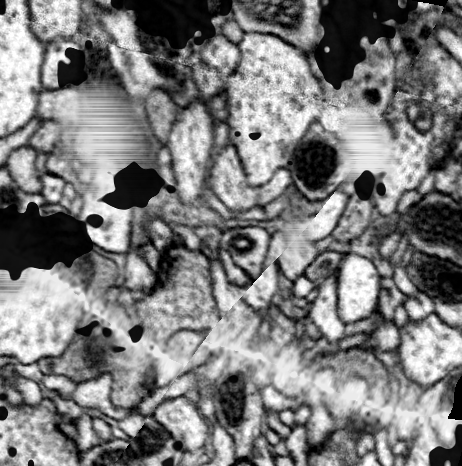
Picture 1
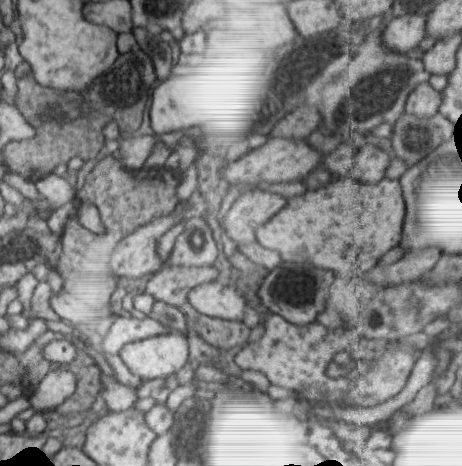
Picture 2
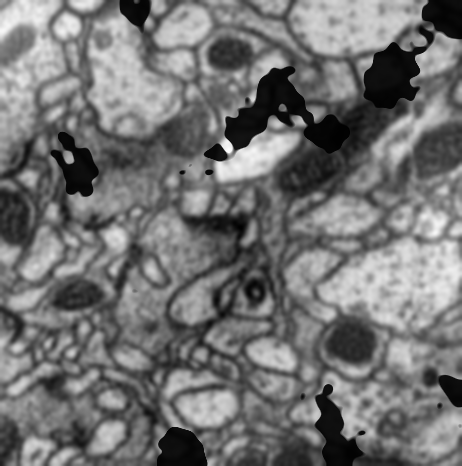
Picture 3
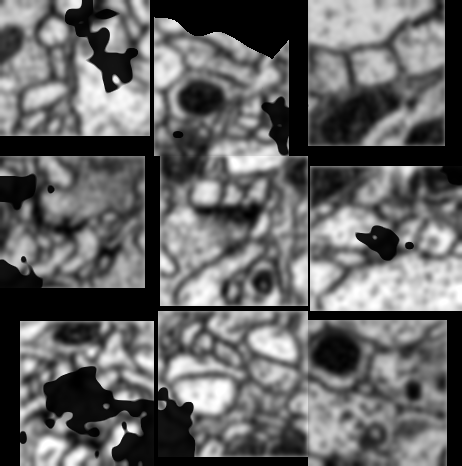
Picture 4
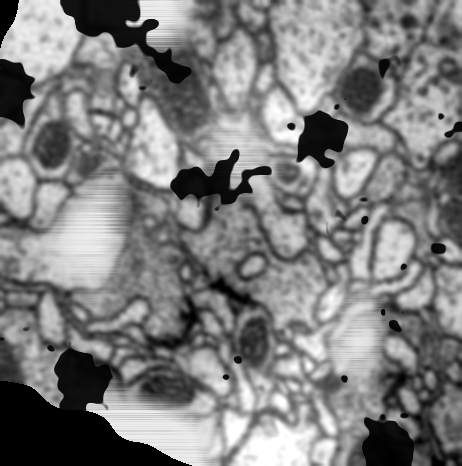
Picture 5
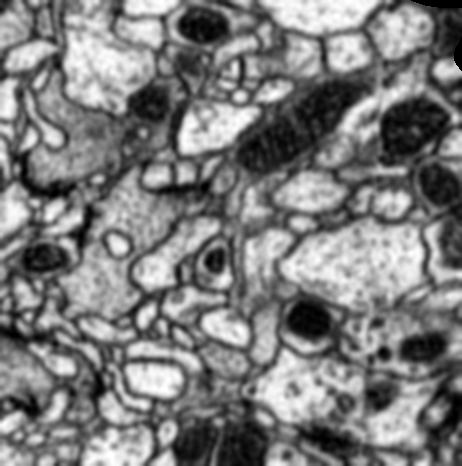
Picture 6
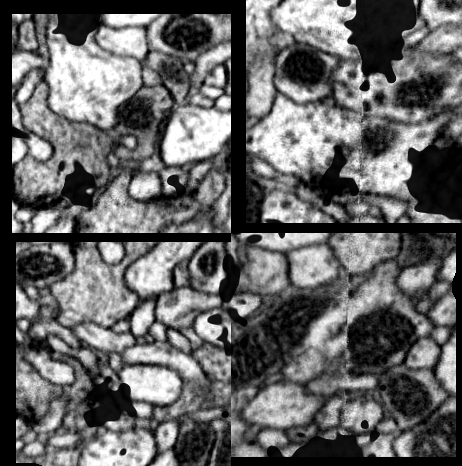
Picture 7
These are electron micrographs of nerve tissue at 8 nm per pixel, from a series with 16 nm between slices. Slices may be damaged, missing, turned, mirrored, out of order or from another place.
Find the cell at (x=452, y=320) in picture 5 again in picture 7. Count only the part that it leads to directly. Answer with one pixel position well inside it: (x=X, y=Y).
(x=113, y=463)

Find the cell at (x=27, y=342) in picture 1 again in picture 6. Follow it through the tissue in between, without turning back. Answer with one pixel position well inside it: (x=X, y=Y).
(x=102, y=73)

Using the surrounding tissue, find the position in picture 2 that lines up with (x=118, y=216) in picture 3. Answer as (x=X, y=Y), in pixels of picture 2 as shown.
(x=57, y=169)

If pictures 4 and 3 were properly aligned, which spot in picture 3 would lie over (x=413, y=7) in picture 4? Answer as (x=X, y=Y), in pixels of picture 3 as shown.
(x=416, y=11)

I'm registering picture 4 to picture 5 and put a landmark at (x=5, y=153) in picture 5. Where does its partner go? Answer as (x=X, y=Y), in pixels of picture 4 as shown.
(x=184, y=53)

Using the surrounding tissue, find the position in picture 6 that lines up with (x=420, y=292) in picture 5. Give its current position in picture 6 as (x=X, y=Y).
(x=119, y=414)

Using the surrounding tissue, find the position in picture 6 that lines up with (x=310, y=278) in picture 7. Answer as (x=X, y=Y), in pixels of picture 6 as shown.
(x=345, y=64)

